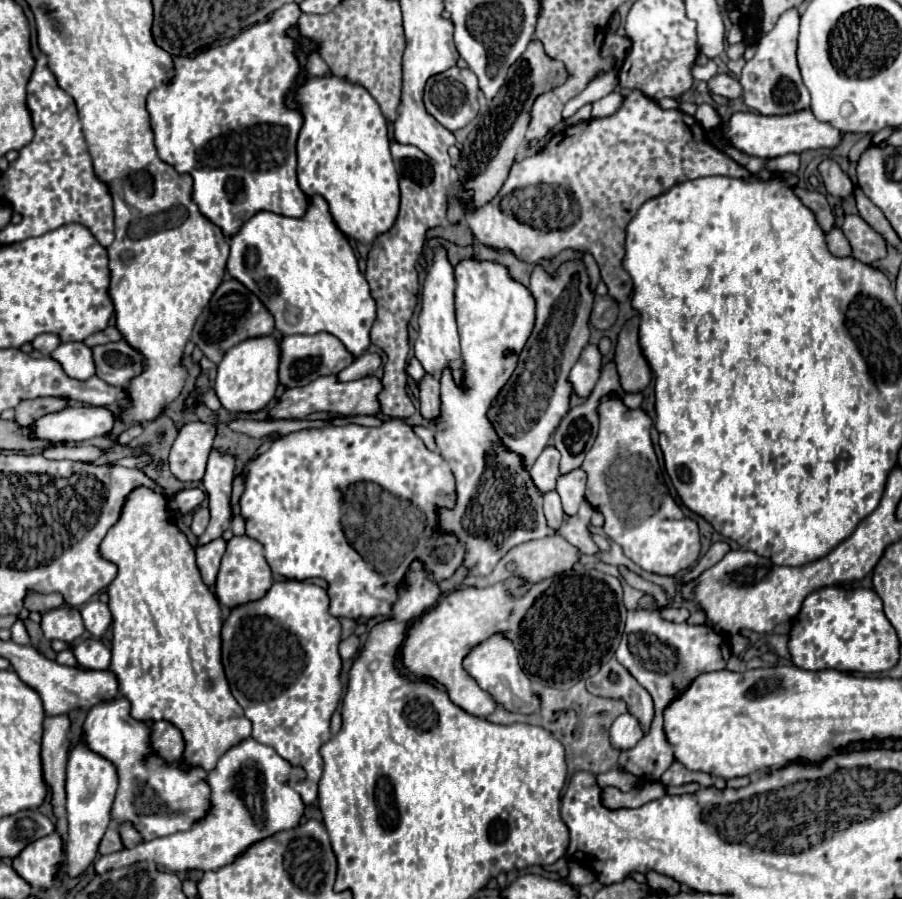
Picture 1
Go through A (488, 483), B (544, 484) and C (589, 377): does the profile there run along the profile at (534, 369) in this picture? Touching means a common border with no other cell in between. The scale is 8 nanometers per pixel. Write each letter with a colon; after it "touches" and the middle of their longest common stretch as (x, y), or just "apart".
A: touches (526, 340)
B: touches (538, 456)
C: touches (572, 368)

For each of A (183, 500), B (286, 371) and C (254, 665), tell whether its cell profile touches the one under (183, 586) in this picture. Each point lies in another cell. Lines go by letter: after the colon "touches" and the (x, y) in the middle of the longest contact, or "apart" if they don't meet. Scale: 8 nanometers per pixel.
A: touches (173, 509)
B: apart
C: touches (228, 682)

